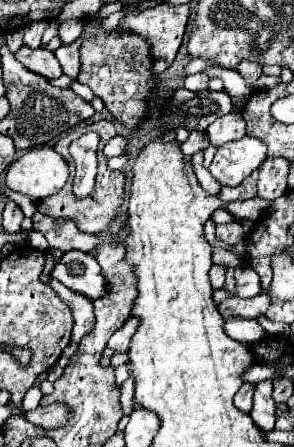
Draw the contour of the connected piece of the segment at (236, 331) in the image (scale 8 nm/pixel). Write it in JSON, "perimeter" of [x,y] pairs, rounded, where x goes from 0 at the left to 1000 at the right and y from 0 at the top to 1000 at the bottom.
{"perimeter":[[[762,709],[762,745],[782,749],[796,763],[823,763],[837,772],[864,772],[878,763],[905,758],[898,732],[878,723],[878,714],[810,714],[810,709]]]}

